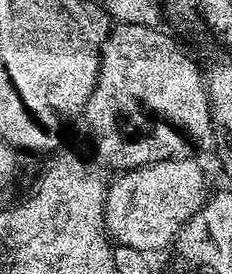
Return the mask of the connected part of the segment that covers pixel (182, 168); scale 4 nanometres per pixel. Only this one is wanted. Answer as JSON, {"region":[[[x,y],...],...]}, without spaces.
{"region":[[[195,157],[170,159],[161,163],[151,163],[147,167],[138,167],[136,171],[122,172],[106,188],[103,196],[103,230],[112,244],[144,253],[152,253],[158,247],[165,247],[176,242],[176,235],[191,217],[203,207],[209,198],[207,179],[199,168]]]}

